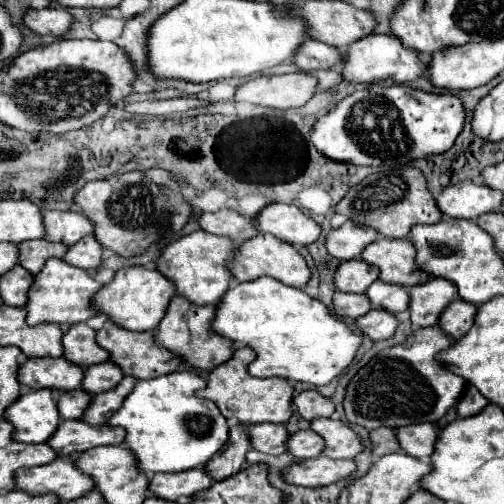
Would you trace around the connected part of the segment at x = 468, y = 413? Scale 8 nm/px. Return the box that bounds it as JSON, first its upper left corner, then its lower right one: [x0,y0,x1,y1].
[458,385,490,417]

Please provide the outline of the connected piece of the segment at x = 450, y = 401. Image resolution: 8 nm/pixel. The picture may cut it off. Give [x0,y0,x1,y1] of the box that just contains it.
[344,325,466,429]

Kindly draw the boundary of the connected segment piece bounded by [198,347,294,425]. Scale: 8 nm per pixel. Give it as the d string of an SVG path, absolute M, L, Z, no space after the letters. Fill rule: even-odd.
M242 347L234 351L234 357L210 373L206 389L198 391L198 397L210 399L218 405L224 417L236 417L244 425L258 423L285 424L292 417L294 387L286 379L256 379L248 373L248 363L252 363L256 351L252 347Z

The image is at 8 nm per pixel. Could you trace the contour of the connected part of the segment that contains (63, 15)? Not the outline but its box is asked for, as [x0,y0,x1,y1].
[24,9,72,37]

